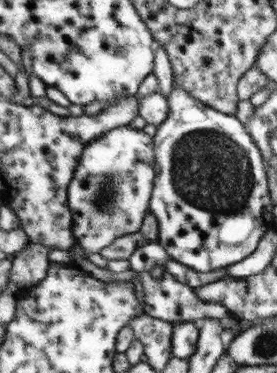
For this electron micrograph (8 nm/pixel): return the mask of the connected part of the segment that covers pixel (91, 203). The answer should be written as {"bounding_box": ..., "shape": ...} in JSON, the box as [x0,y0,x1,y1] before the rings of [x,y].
{"bounding_box":[70,125,157,254],"shape":[[[130,125],[121,126],[98,137],[98,142],[94,142],[94,146],[90,146],[90,150],[86,150],[86,154],[82,154],[81,160],[78,162],[78,174],[74,174],[74,178],[70,182],[70,206],[74,206],[74,218],[78,218],[78,246],[84,251],[101,254],[103,249],[113,245],[113,242],[118,238],[138,233],[141,230],[149,213],[148,206],[150,206],[150,196],[152,196],[154,176],[156,176],[157,171],[154,169],[154,141],[152,138],[152,136],[144,133],[142,129],[130,128]]]}

